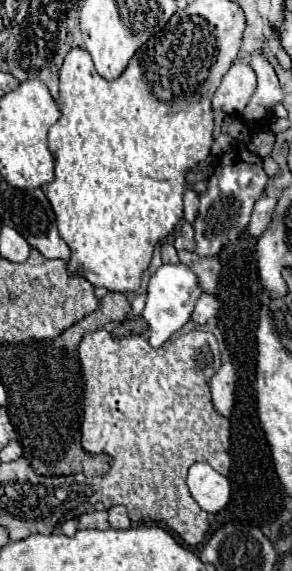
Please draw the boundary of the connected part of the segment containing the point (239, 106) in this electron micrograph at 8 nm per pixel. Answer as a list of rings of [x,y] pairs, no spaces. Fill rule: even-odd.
[[[235,62],[223,76],[221,86],[213,94],[213,110],[223,110],[227,114],[239,114],[245,110],[247,102],[255,92],[255,72],[249,64]]]

